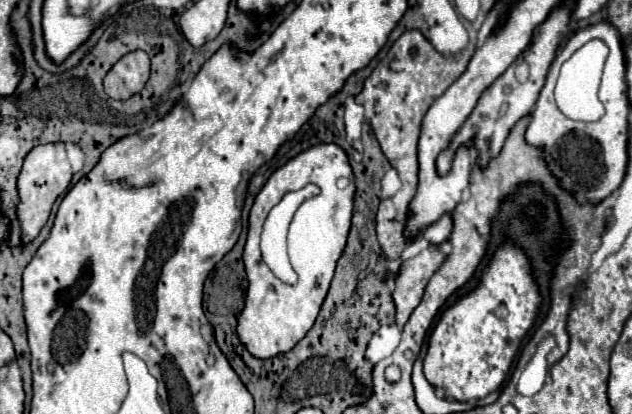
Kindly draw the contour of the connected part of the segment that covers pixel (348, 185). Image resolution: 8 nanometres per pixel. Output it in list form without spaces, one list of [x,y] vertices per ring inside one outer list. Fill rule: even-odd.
[[[327,143],[327,145],[315,145],[299,153],[287,165],[279,167],[255,197],[255,203],[249,213],[249,235],[243,251],[243,263],[249,287],[245,307],[239,315],[237,325],[239,339],[245,343],[245,347],[253,357],[269,359],[279,353],[285,353],[293,349],[313,327],[321,303],[327,295],[329,283],[333,279],[337,259],[345,249],[351,225],[353,193],[355,193],[355,175],[345,151],[335,143]],[[307,183],[315,183],[320,189],[320,194],[305,200],[297,209],[290,224],[287,236],[288,256],[299,281],[297,285],[287,285],[279,281],[261,259],[259,249],[263,229],[261,225],[271,207],[277,205],[277,201],[281,201],[285,193],[301,189]]]

